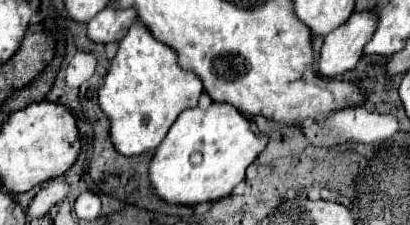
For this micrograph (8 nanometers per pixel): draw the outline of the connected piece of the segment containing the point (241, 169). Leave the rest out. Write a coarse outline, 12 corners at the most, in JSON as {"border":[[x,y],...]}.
{"border":[[233,105],[185,109],[149,163],[171,205],[229,197],[267,137]]}

